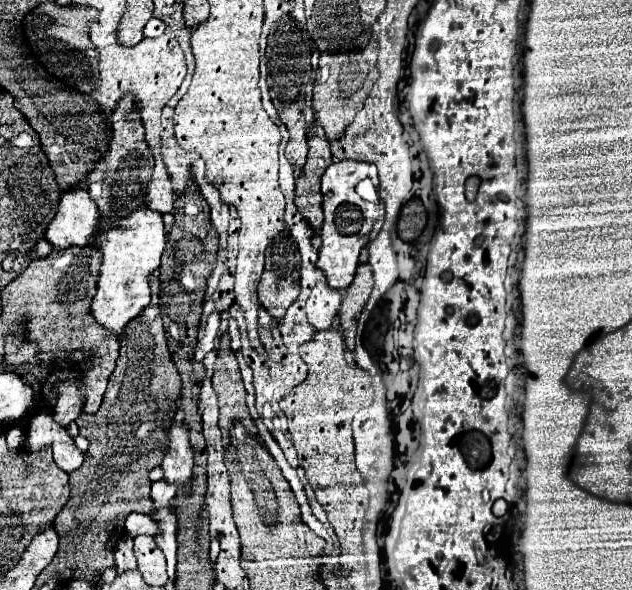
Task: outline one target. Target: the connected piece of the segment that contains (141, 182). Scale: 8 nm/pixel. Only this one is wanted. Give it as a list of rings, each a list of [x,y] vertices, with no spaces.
[[[121,96],[121,100],[117,102],[117,108],[111,114],[111,118],[113,118],[111,146],[109,146],[107,154],[103,156],[103,160],[89,174],[87,192],[93,198],[93,202],[97,204],[99,214],[101,214],[97,228],[95,228],[95,234],[101,234],[101,232],[107,232],[109,228],[115,228],[131,212],[135,212],[135,208],[147,206],[145,192],[147,192],[147,184],[149,184],[151,174],[153,174],[155,158],[149,152],[149,146],[145,144],[145,128],[141,126],[139,110],[141,108],[137,108],[137,100],[133,100],[133,96]]]

